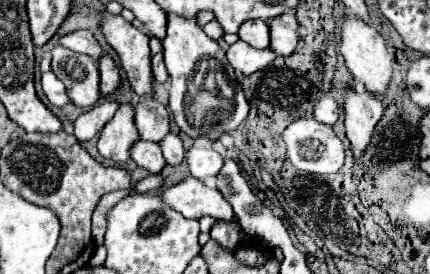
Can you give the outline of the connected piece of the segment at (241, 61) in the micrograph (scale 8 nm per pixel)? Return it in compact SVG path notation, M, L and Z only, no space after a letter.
M237 41L227 49L227 61L237 73L251 75L263 67L269 67L277 55L271 49L253 49L251 45Z

